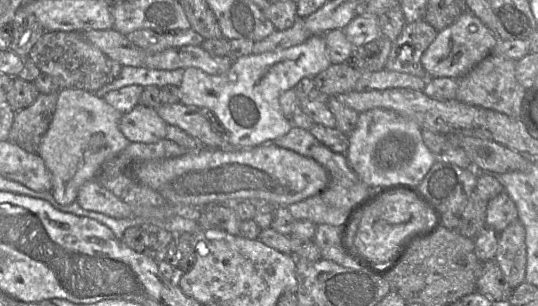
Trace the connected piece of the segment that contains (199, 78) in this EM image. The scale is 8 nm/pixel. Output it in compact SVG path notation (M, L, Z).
M324 35L310 36L303 43L288 49L250 54L233 61L231 68L220 75L210 75L199 68L184 69L180 84L180 102L188 106L197 106L209 111L227 130L227 141L236 146L255 147L266 141L272 141L287 134L293 127L291 119L282 112L279 96L292 89L305 77L314 78L331 65Z

